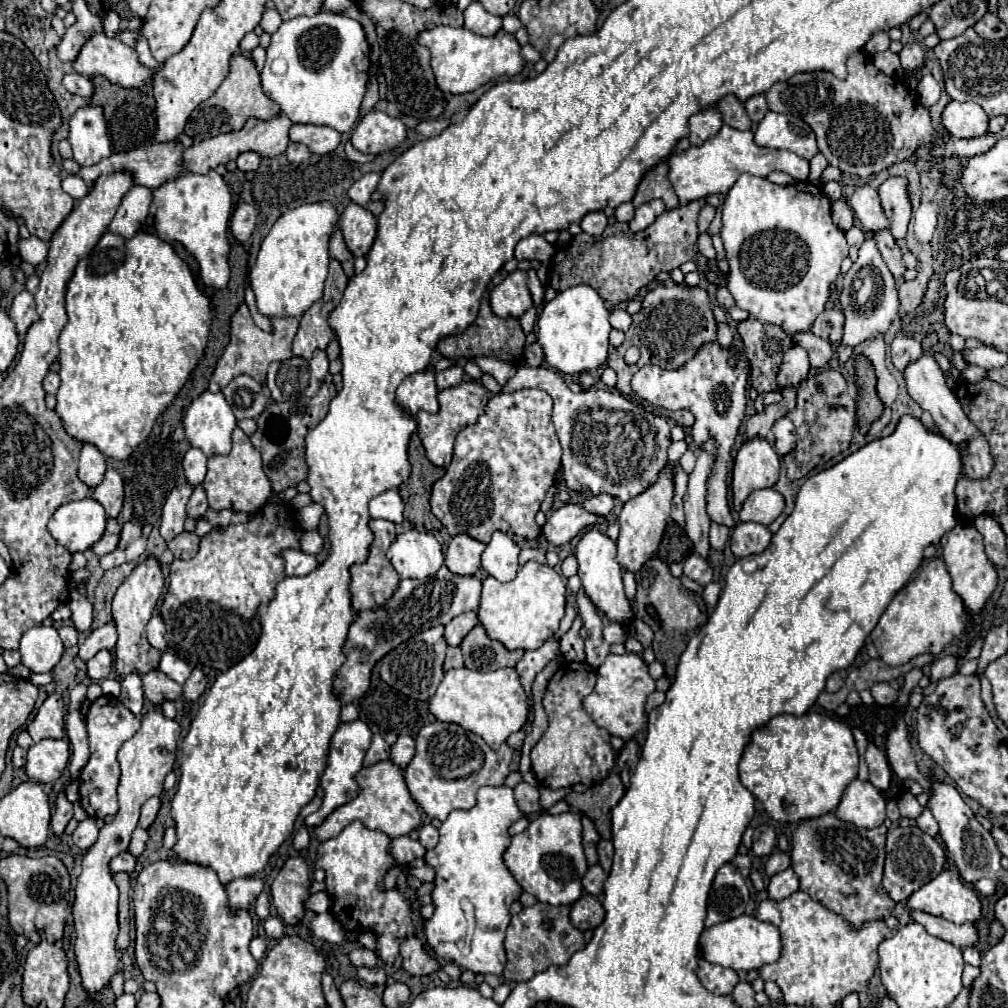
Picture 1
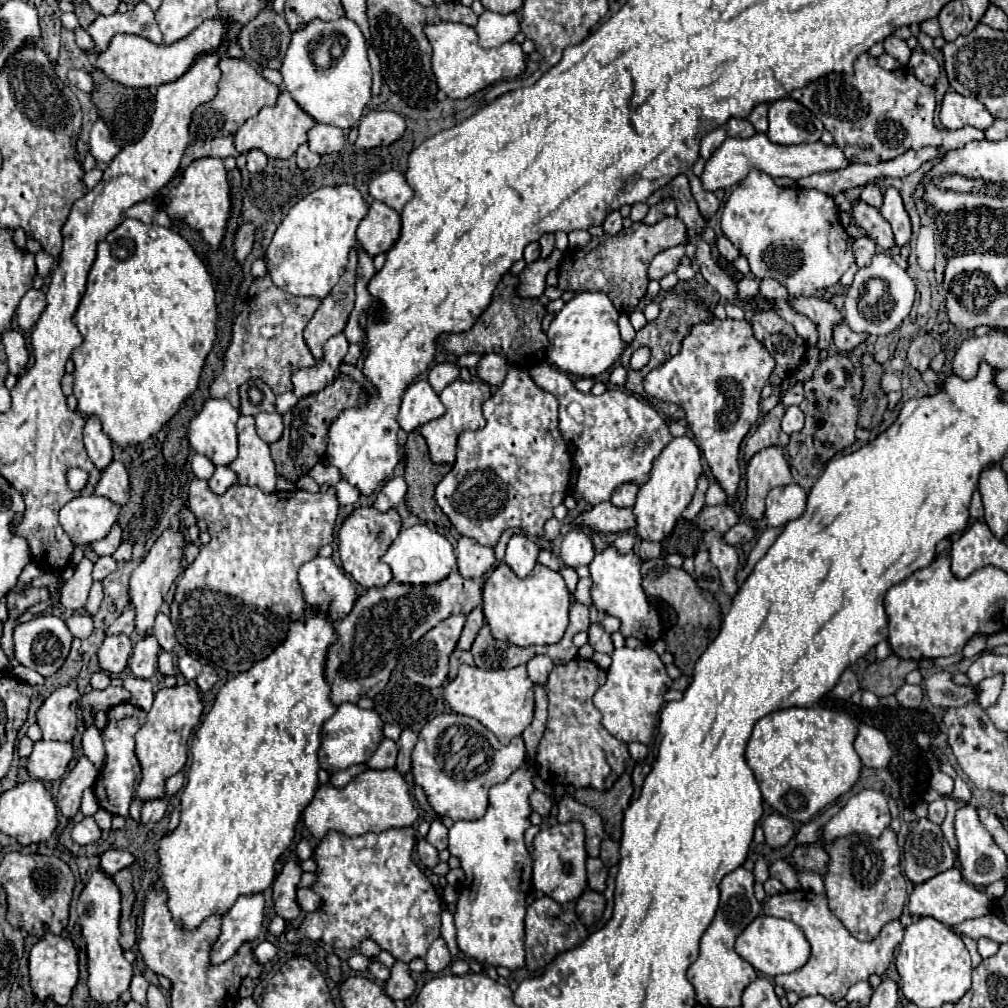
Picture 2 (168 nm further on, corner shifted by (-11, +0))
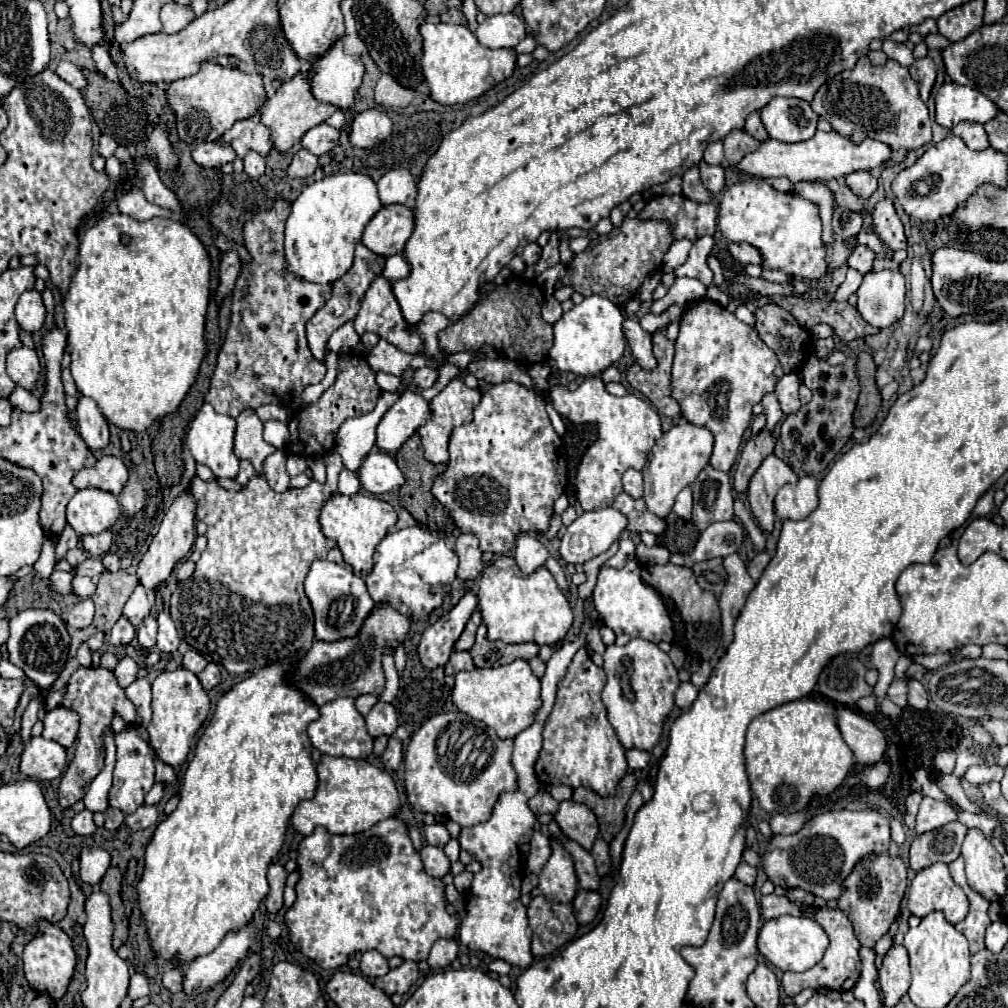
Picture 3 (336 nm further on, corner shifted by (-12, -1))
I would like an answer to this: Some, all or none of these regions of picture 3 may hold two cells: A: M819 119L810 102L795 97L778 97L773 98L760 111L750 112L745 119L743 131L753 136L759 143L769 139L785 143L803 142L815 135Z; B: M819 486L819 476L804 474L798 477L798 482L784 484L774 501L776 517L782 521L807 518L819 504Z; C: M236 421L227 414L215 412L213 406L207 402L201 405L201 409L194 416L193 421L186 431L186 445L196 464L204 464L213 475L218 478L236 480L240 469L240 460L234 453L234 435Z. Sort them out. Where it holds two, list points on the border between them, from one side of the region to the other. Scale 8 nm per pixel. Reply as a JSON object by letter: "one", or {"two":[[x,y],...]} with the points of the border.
{"A":{"two":[[760,111],[760,121],[770,138]]},"B":"one","C":"one"}

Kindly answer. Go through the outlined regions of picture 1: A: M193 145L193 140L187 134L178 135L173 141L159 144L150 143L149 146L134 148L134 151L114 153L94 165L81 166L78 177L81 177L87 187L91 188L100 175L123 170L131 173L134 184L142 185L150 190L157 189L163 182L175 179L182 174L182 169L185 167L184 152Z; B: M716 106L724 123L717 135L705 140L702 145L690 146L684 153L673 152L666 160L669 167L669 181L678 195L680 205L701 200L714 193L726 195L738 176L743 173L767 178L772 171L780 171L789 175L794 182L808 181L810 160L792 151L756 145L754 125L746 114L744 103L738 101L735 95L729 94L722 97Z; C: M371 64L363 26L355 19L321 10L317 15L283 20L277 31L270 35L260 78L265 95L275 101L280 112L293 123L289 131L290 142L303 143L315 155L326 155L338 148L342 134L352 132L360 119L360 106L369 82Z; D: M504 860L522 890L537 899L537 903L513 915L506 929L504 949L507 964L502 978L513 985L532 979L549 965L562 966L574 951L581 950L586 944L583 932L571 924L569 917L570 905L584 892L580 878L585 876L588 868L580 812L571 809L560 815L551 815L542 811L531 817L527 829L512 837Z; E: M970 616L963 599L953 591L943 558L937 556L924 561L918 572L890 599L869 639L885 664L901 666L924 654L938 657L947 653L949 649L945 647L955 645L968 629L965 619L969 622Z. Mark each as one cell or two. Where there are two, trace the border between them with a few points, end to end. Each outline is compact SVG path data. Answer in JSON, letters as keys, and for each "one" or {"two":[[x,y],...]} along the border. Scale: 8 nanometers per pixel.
{"A":"one","B":{"two":[[723,124],[728,124],[739,130],[752,129]]},"C":{"two":[[293,124],[312,123],[330,126],[341,134]]},"D":{"two":[[537,902],[546,902],[554,905],[566,904],[569,906]]},"E":"one"}

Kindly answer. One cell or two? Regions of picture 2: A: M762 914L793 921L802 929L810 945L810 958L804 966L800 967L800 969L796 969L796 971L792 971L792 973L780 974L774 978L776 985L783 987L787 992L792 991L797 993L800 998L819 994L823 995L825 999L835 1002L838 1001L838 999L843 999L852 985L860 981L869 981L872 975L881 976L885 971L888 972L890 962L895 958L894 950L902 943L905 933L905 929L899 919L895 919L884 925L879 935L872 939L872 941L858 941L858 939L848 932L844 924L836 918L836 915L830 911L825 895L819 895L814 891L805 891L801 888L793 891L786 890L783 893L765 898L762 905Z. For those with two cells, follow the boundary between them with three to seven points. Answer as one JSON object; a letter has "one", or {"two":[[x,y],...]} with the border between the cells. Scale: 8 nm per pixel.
{"A":"one"}

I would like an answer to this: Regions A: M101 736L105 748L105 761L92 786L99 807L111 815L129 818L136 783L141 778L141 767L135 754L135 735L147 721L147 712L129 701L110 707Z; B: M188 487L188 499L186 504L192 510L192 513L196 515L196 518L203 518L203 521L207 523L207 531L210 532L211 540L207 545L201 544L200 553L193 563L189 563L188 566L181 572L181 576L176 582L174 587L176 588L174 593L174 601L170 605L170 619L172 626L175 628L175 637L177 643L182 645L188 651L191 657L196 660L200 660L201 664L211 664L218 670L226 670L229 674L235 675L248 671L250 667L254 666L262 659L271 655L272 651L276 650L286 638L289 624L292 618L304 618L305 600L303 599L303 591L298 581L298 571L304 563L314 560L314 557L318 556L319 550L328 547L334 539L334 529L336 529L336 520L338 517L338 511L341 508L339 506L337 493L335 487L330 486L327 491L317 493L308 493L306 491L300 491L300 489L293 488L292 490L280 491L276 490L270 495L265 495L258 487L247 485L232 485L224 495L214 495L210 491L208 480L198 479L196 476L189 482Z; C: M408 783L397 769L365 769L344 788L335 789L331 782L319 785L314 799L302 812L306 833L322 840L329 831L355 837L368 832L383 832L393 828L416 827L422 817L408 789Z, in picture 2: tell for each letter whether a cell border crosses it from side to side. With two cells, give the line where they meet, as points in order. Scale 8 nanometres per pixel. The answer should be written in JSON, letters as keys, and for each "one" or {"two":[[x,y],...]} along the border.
{"A":"one","B":"one","C":"one"}

